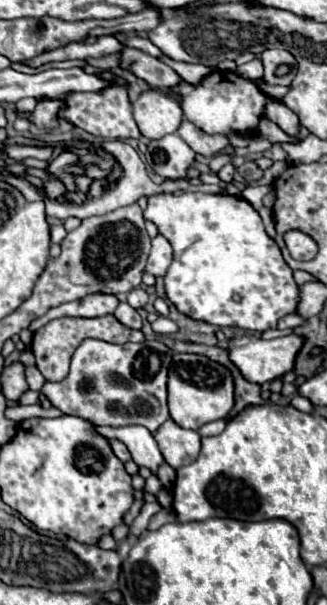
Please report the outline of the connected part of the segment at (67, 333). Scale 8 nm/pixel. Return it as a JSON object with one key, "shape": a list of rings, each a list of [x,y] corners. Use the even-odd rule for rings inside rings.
{"shape":[[[101,316],[101,318],[57,318],[53,322],[47,322],[33,334],[33,354],[35,354],[35,364],[39,372],[45,376],[49,382],[59,382],[65,378],[69,372],[69,360],[75,352],[75,348],[85,340],[85,338],[99,338],[105,342],[113,344],[125,344],[129,342],[131,330],[125,328],[115,316]]]}

